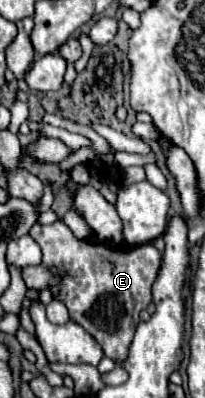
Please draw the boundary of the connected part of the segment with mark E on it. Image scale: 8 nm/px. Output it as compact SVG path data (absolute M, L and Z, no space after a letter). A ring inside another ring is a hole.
M62 221L52 225L36 223L30 229L30 237L42 249L42 263L22 269L26 287L34 291L50 289L52 297L68 307L70 319L96 339L104 355L122 363L128 357L134 329L140 323L140 311L152 301L150 287L158 275L162 255L152 243L144 243L136 247L110 247L110 259L106 259L100 255L98 243L76 239ZM54 267L64 273L62 279L52 273Z

